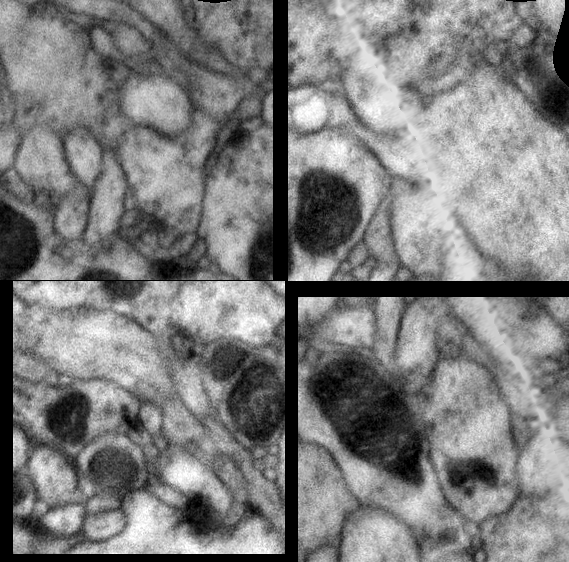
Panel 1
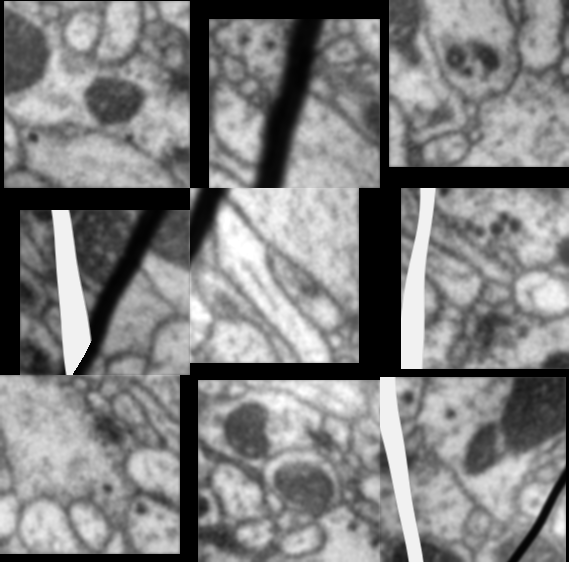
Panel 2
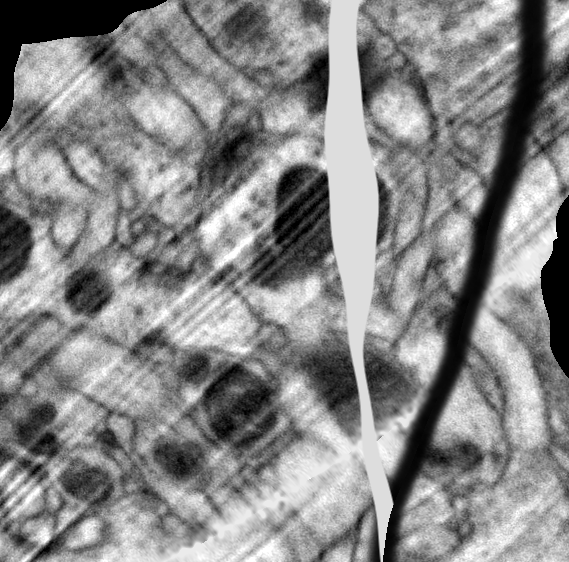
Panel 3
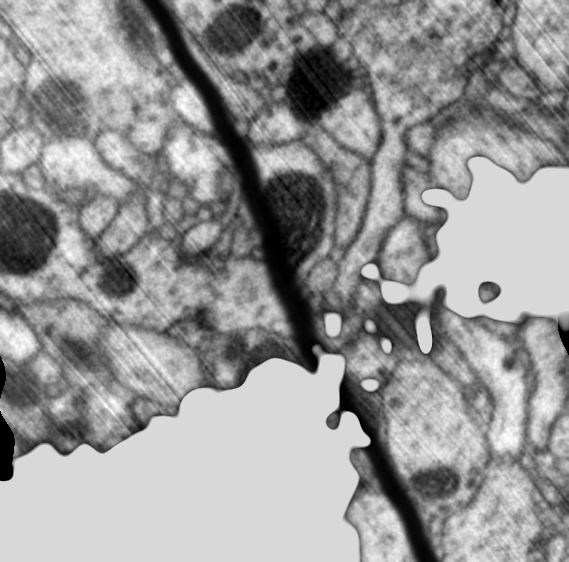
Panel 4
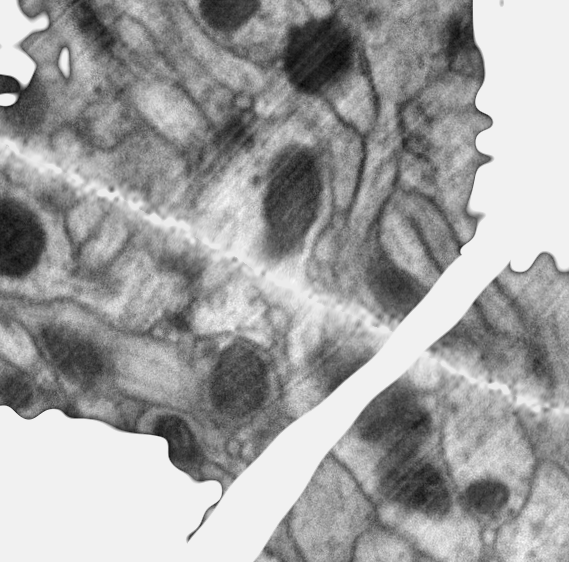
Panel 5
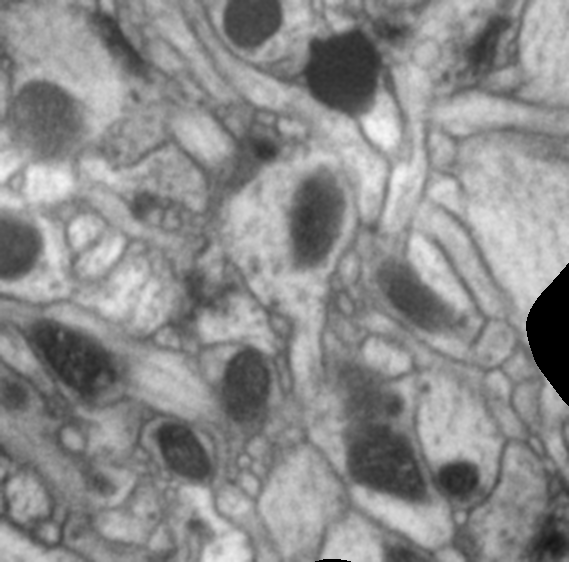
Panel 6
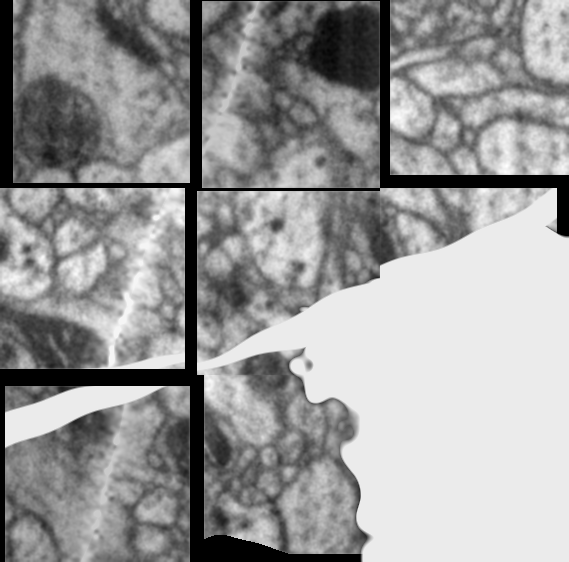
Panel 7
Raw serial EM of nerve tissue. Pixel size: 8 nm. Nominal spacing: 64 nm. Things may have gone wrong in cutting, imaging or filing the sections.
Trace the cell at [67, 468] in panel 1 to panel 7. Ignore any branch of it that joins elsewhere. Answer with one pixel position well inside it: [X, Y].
[34, 551]

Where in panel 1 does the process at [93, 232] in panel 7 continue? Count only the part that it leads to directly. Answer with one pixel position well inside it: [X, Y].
[71, 219]

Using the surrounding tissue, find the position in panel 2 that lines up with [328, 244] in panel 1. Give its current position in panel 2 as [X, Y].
[535, 434]

